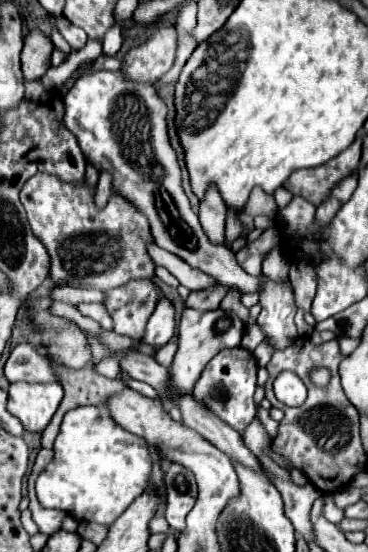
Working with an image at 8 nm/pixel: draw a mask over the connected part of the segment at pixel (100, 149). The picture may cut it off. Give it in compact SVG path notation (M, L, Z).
M92 71L84 77L80 77L74 87L64 97L66 115L64 125L76 135L82 153L96 169L106 169L114 175L114 191L118 191L122 197L126 197L130 203L134 203L142 213L146 213L150 221L150 231L156 243L184 259L188 265L212 275L226 287L236 287L242 293L260 293L262 281L248 275L236 261L234 253L228 247L214 247L198 221L198 215L192 213L190 201L182 191L180 183L180 167L176 161L176 153L170 147L168 133L166 133L166 105L160 101L154 87L138 87L136 83L126 83L122 79L122 71Z

